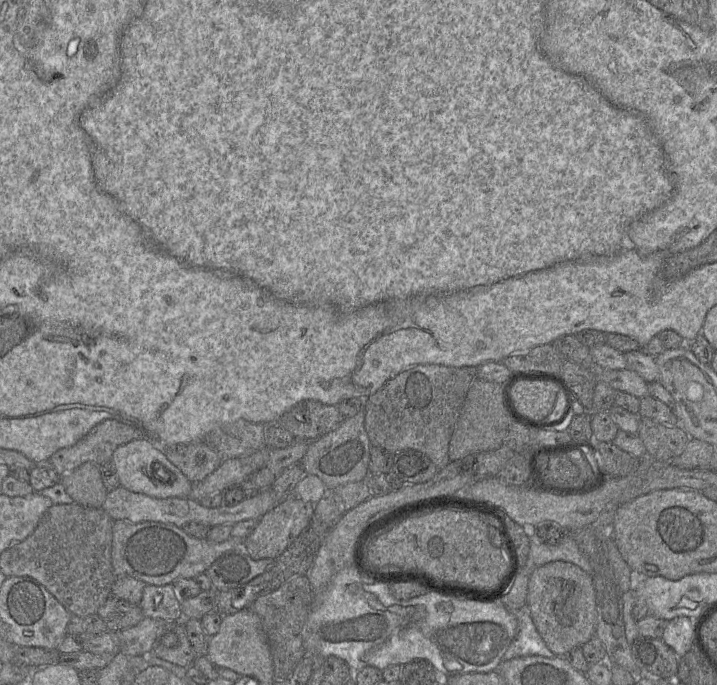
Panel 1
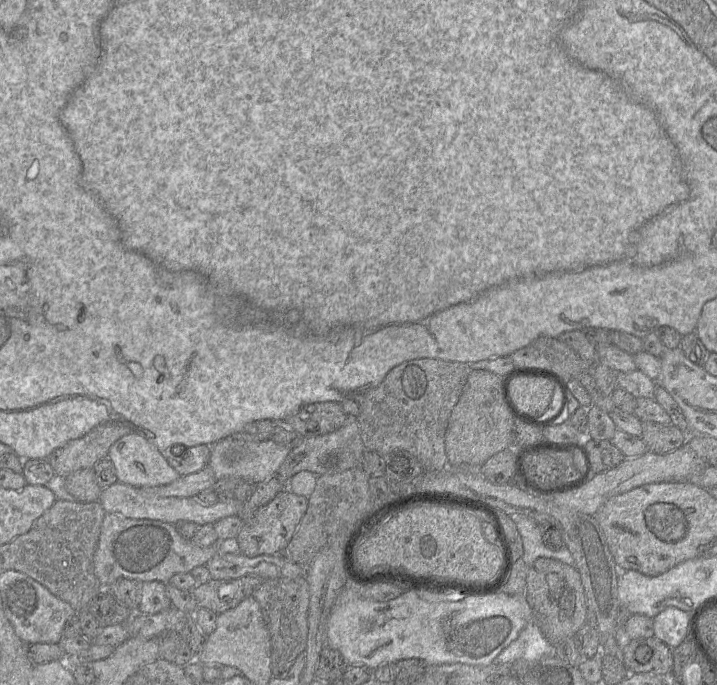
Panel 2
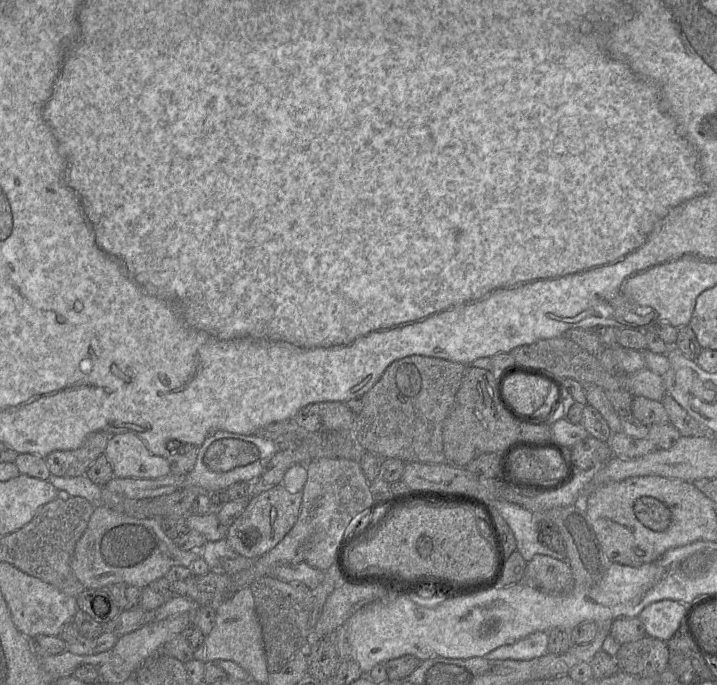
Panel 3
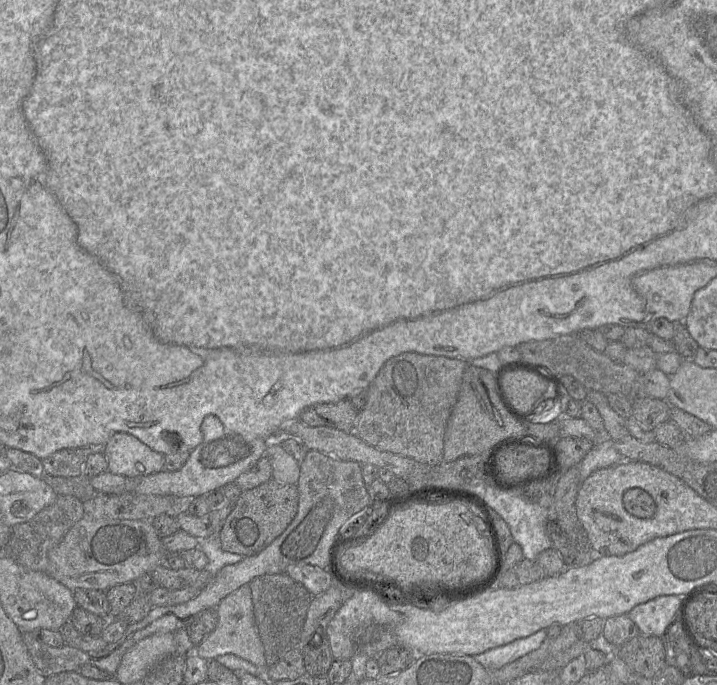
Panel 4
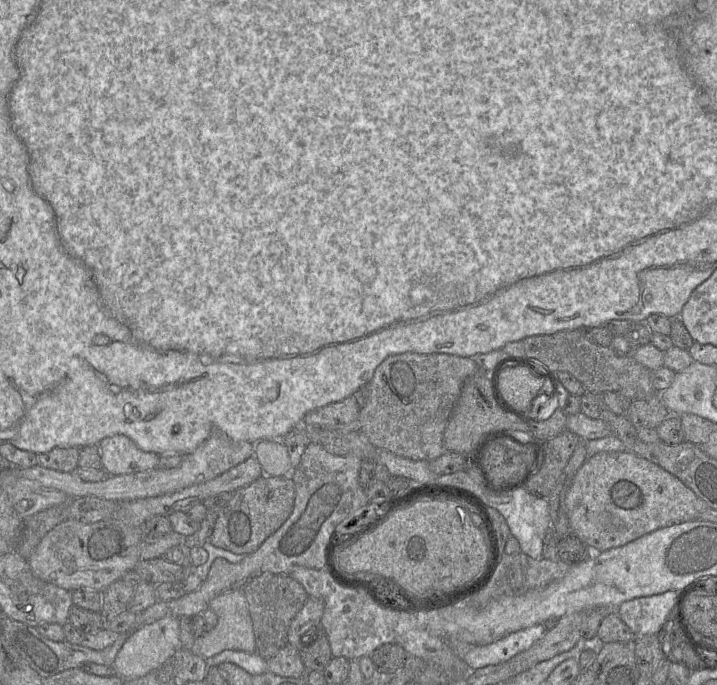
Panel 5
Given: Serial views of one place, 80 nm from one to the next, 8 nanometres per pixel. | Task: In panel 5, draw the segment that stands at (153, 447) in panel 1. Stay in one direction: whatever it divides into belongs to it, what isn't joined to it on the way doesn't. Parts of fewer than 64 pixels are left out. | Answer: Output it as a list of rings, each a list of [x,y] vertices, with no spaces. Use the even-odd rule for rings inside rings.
[[[127,436],[106,437],[97,445],[107,475],[123,475],[157,467],[160,455],[141,450]]]

